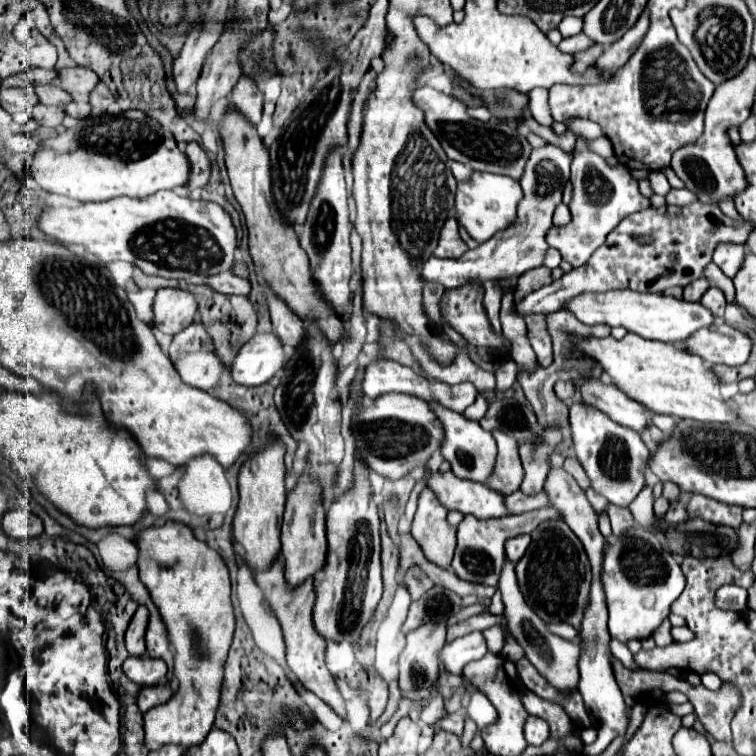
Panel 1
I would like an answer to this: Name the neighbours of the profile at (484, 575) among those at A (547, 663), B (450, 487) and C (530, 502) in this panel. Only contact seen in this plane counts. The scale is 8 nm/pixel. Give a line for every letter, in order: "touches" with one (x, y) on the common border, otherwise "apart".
A: touches (501, 574)
B: touches (487, 520)
C: touches (530, 511)

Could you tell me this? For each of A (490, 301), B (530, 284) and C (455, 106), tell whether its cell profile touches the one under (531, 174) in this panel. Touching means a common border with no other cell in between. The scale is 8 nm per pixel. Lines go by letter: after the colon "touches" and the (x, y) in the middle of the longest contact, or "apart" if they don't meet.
A: touches (490, 280)
B: touches (531, 269)
C: touches (525, 164)

